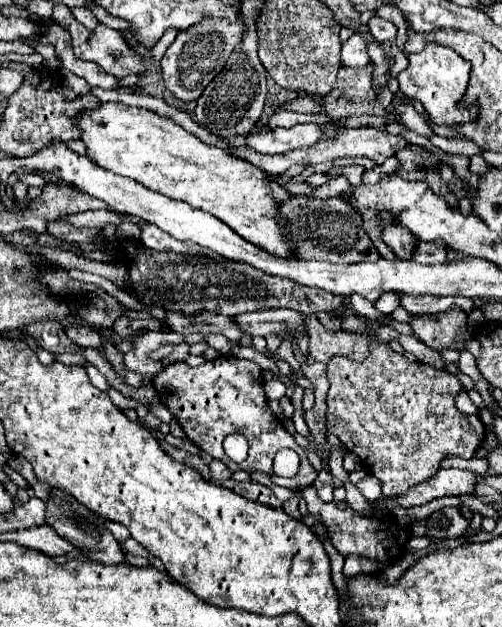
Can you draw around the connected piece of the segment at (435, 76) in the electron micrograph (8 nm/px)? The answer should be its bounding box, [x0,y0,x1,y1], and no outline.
[398,43,476,125]

